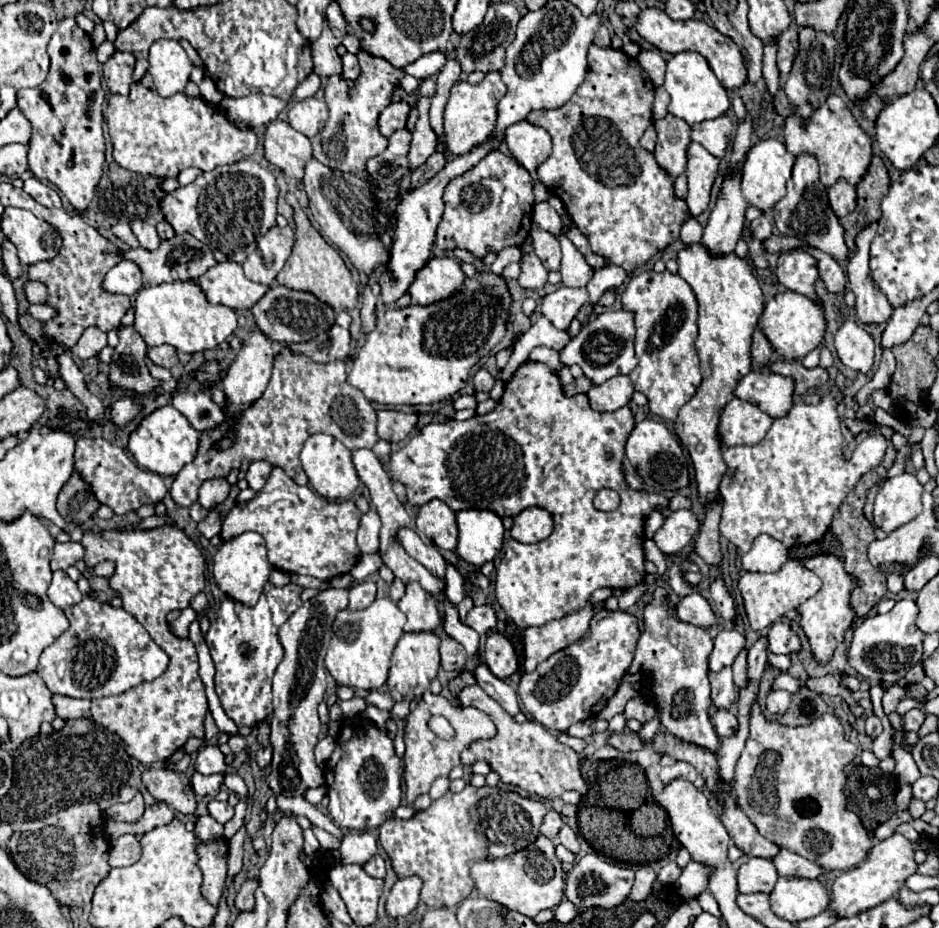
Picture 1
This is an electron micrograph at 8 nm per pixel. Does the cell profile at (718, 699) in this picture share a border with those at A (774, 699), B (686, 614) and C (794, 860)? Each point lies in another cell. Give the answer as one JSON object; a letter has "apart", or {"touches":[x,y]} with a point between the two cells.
{"A":"apart","B":"apart","C":"apart"}

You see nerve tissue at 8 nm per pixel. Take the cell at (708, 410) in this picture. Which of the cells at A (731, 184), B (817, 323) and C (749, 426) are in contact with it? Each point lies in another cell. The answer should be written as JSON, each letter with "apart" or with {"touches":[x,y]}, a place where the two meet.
{"A":{"touches":[712,254]},"B":{"touches":[760,314]},"C":{"touches":[719,421]}}

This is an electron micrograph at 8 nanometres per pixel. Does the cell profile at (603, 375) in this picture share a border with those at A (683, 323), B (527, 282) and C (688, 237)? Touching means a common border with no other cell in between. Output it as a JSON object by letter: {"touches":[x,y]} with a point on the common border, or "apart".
{"A":{"touches":[634,337]},"B":"apart","C":"apart"}

